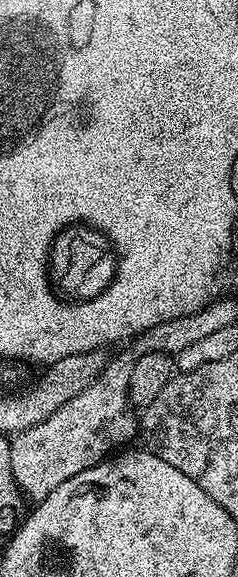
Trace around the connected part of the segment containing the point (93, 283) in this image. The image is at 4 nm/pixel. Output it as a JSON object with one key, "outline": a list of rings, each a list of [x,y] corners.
{"outline":[[[87,224],[65,228],[53,239],[53,245],[49,247],[51,283],[62,297],[68,298],[70,301],[90,300],[103,294],[103,290],[107,290],[115,273],[117,273],[117,253],[113,251],[113,245],[109,243],[109,239],[102,232],[97,228],[90,228]]]}

